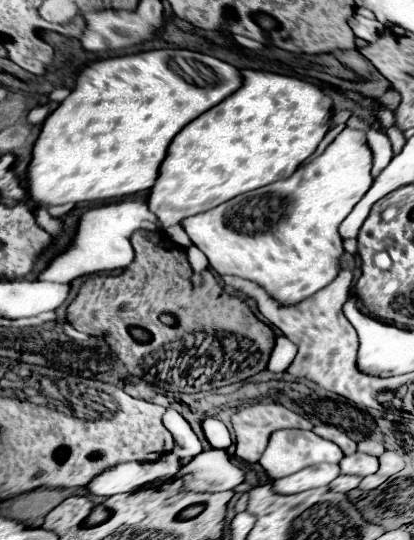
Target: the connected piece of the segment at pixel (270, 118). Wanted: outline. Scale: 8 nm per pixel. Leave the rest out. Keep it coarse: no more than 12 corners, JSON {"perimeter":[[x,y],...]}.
{"perimeter":[[252,68],[170,142],[164,226],[294,174],[348,110]]}

